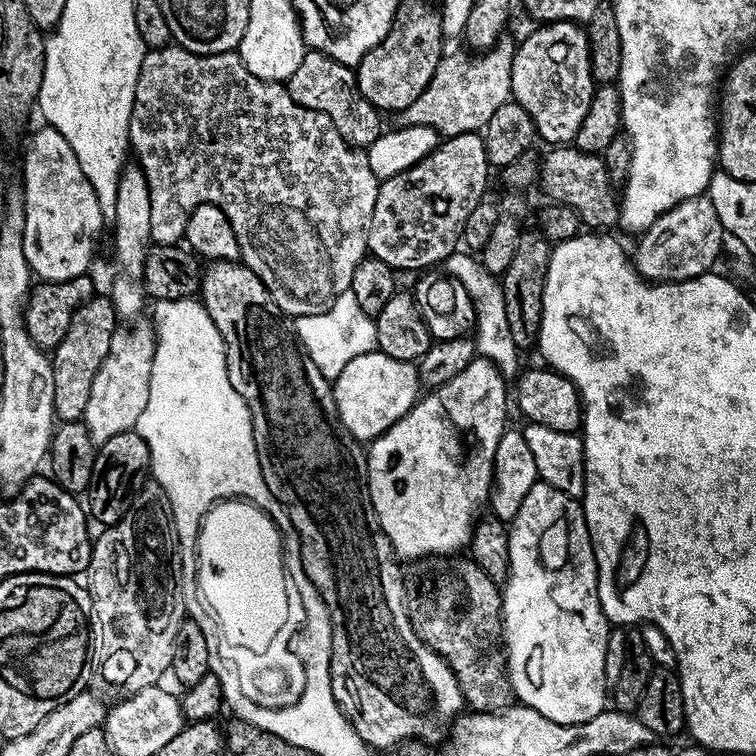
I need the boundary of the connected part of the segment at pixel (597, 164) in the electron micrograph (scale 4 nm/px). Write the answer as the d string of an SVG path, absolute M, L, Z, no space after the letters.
M556 146L548 153L543 153L540 162L540 174L538 179L538 188L548 195L549 201L557 204L565 204L568 208L573 208L580 214L580 219L585 225L588 224L589 229L592 230L608 230L611 224L615 225L620 219L620 200L618 199L618 192L614 189L614 182L610 178L610 174L604 165L603 155L595 152L582 152L575 146Z

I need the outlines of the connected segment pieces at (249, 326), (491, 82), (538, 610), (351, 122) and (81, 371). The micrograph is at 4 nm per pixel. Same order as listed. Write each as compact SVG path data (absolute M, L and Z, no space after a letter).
M217 260L209 263L203 269L201 275L198 296L204 305L204 309L210 314L214 326L218 326L218 330L224 339L230 386L234 386L234 390L238 390L238 394L242 394L242 398L250 410L254 446L258 454L258 466L262 470L262 478L266 482L270 494L274 494L274 498L284 507L285 514L290 518L290 522L300 539L300 557L302 558L302 566L306 570L306 578L310 578L310 582L318 590L322 602L328 607L330 622L332 623L332 667L330 671L333 677L340 678L340 676L344 676L344 688L348 691L349 698L352 699L350 719L353 728L362 737L369 749L372 750L392 747L395 749L405 742L412 741L427 742L432 746L439 745L445 739L453 721L465 711L464 695L458 686L456 675L452 673L452 667L433 648L428 648L421 642L418 634L412 629L412 623L408 620L406 576L400 573L401 561L398 559L395 550L392 549L392 543L388 541L388 535L381 530L378 514L370 502L370 494L368 493L368 457L365 445L353 438L346 430L346 426L342 426L342 418L338 414L338 406L334 402L330 380L323 376L322 372L318 370L318 366L308 356L307 351L297 339L293 321L285 316L283 310L278 306L278 302L274 302L270 290L266 290L266 286L260 281L258 274L254 274L254 270L250 270L243 262L235 260Z
M508 39L497 40L495 46L479 54L464 51L453 56L441 56L438 70L434 70L434 78L430 78L426 90L422 90L422 94L418 94L418 98L414 98L414 102L399 113L399 123L410 128L426 126L444 138L483 130L494 110L506 103L512 94L512 59L517 41Z
M538 482L532 487L530 494L526 494L526 498L522 498L522 506L510 522L508 541L510 542L510 570L508 571L508 579L502 588L502 591L504 591L502 593L504 601L502 648L506 653L508 677L512 683L515 699L525 708L538 710L538 714L550 718L550 722L558 722L559 724L590 722L590 718L594 718L599 712L605 711L610 700L610 686L606 682L606 642L608 641L610 625L608 619L604 617L604 611L598 598L598 570L596 569L596 559L594 558L594 550L590 542L590 534L586 526L581 501L568 496L554 486Z
M305 51L298 70L294 70L294 74L286 81L286 87L294 102L326 114L326 118L334 122L338 134L342 134L345 142L353 148L364 150L369 144L380 139L381 113L358 90L356 73L349 65L330 58L324 52Z
M93 294L85 304L78 306L74 318L70 320L70 330L66 330L66 338L62 338L50 356L54 370L54 410L57 421L80 420L83 417L86 402L90 402L94 374L98 374L98 366L102 366L116 331L116 307L107 295Z

